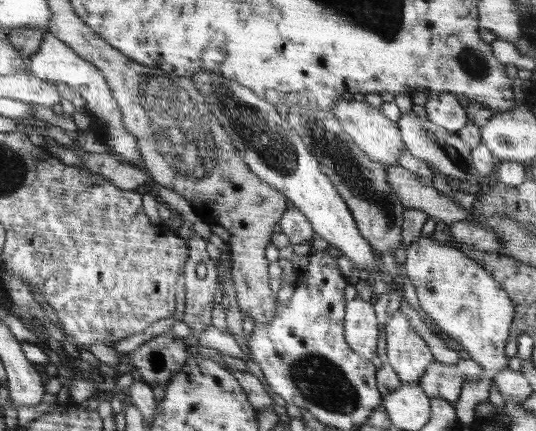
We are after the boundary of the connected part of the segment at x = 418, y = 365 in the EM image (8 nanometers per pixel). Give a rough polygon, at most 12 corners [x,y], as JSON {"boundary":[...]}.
{"boundary":[[396,311],[383,326],[388,363],[419,383],[434,356]]}

